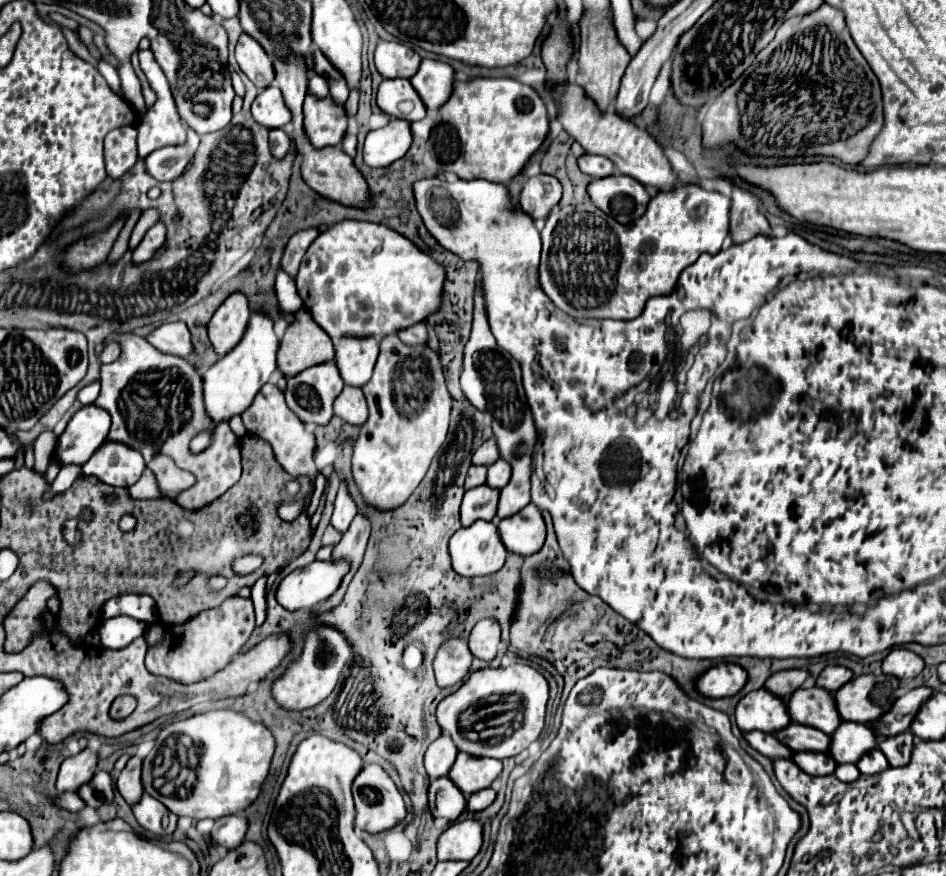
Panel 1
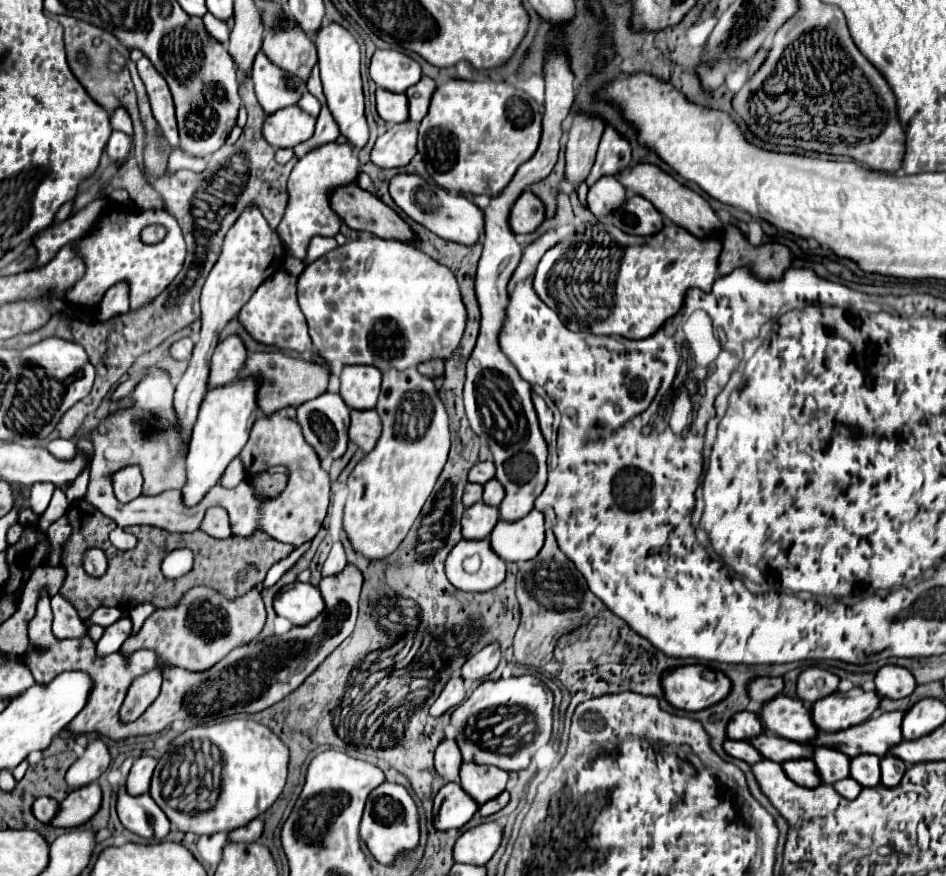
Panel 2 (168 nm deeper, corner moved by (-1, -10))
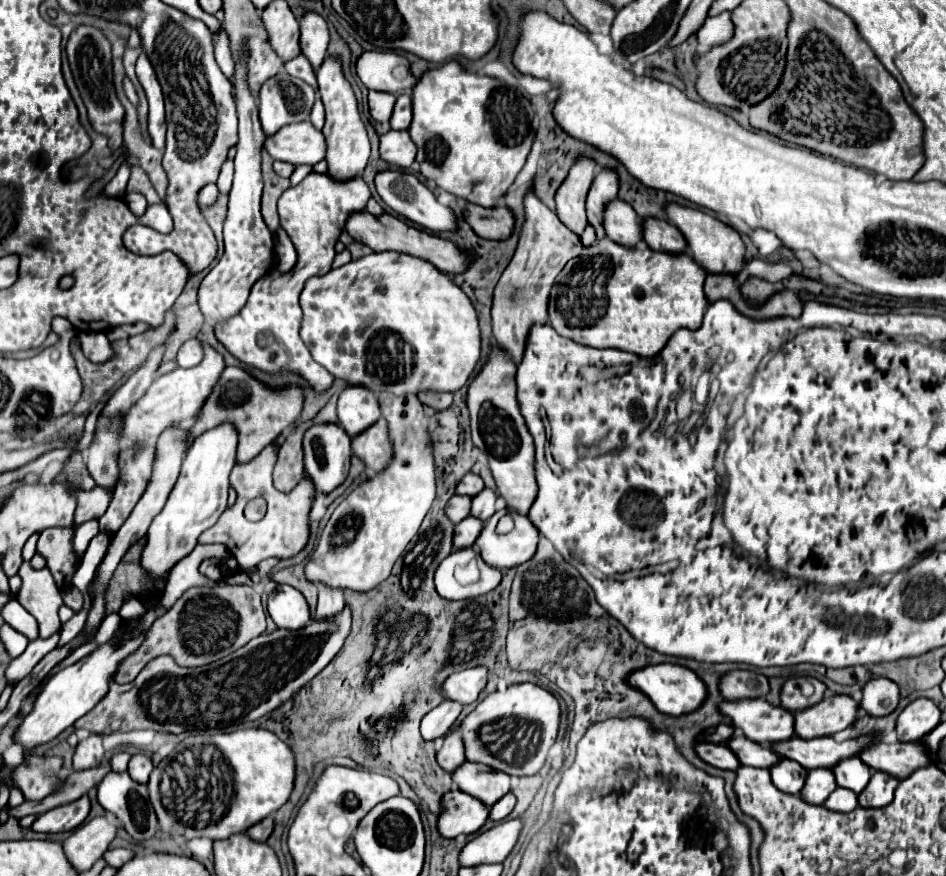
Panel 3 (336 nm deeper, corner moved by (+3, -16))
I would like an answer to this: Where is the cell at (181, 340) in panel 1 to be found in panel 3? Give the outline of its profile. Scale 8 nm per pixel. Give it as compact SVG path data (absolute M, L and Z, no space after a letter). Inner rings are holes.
M196 338L184 342L182 348L178 350L178 356L176 356L176 362L178 362L180 368L196 366L200 360L202 360L202 344Z

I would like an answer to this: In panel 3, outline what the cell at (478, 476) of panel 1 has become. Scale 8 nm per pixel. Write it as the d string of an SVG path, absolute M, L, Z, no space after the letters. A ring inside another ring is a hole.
M454 494L448 504L446 504L446 512L448 512L448 518L458 524L460 520L464 520L466 516L470 516L470 506L472 506L472 498L470 496L460 496L460 494Z

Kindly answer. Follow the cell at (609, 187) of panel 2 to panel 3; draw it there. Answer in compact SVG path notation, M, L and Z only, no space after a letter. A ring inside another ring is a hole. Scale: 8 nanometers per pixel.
M614 198L604 206L602 228L610 240L624 246L636 246L642 240L638 214L620 198Z

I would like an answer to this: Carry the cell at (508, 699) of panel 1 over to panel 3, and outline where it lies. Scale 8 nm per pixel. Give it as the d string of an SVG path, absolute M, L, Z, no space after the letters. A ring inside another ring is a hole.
M514 684L508 686L504 692L496 690L488 694L460 722L458 726L460 734L452 732L444 738L444 746L436 752L436 760L440 768L450 774L464 760L468 760L496 768L510 776L530 776L542 768L544 758L556 740L558 724L560 724L560 704L548 690L536 684Z

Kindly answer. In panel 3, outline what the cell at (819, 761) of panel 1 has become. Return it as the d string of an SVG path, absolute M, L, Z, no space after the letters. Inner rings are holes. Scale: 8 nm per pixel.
M782 758L780 764L776 764L776 768L770 770L770 774L772 774L774 786L786 794L800 794L808 776L808 772L800 764L788 758Z

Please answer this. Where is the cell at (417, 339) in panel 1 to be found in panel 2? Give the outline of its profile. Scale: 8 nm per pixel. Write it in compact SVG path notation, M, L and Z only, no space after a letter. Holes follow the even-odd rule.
M430 360L430 362L424 362L424 364L420 364L420 366L418 366L418 372L434 380L434 378L440 378L440 376L444 376L444 364L442 364L440 360Z

